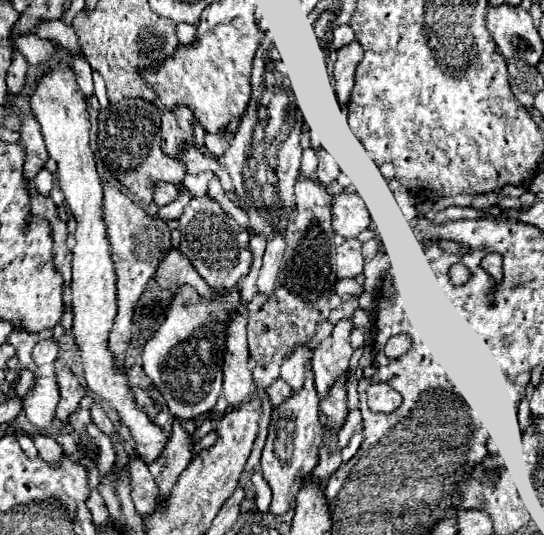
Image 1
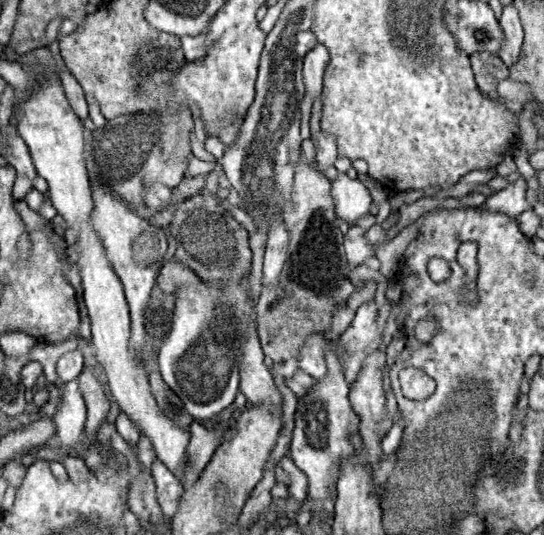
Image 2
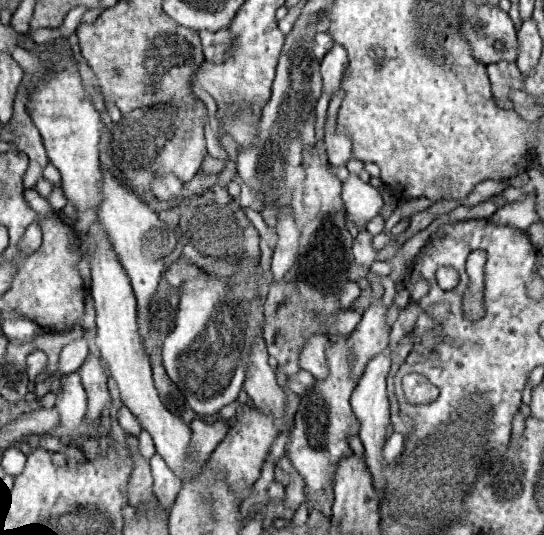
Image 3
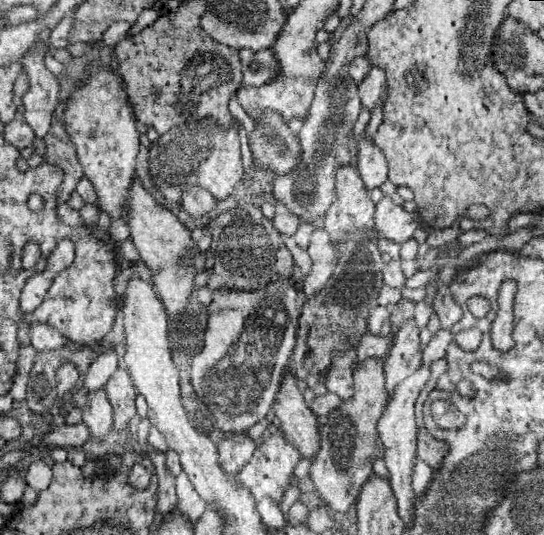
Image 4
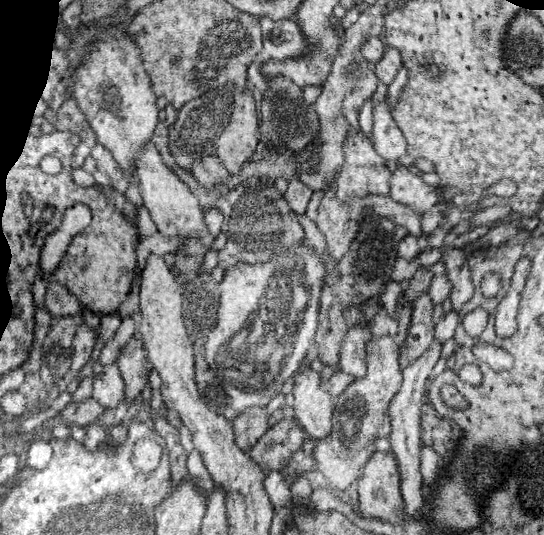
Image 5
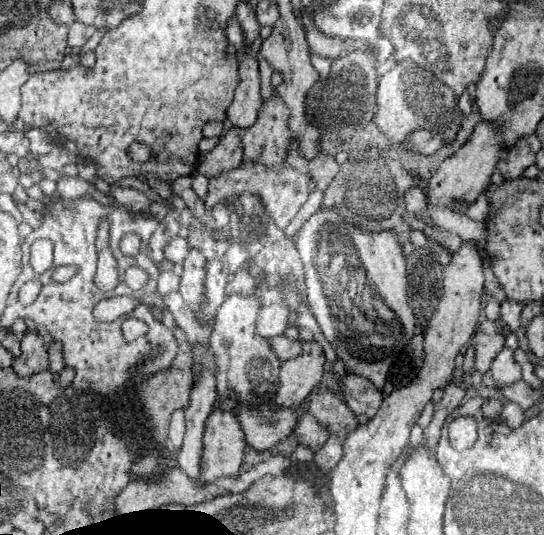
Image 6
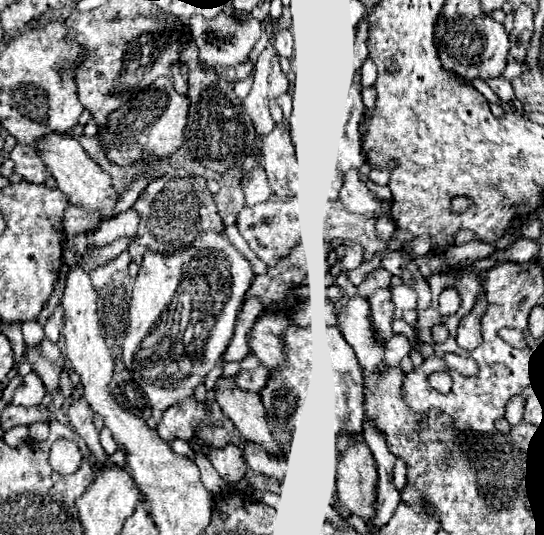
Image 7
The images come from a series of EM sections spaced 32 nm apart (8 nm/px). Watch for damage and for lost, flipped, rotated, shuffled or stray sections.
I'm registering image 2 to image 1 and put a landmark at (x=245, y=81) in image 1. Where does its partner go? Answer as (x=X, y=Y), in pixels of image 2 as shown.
(x=250, y=84)

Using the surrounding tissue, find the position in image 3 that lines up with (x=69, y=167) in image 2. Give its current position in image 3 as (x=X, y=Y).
(x=82, y=158)

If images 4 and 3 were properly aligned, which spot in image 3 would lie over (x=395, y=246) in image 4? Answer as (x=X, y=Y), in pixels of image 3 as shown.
(x=362, y=221)

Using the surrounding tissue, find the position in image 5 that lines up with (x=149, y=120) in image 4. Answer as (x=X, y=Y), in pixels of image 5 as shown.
(x=166, y=92)

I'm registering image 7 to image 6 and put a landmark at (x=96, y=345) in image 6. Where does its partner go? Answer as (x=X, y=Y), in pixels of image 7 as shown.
(x=475, y=399)

